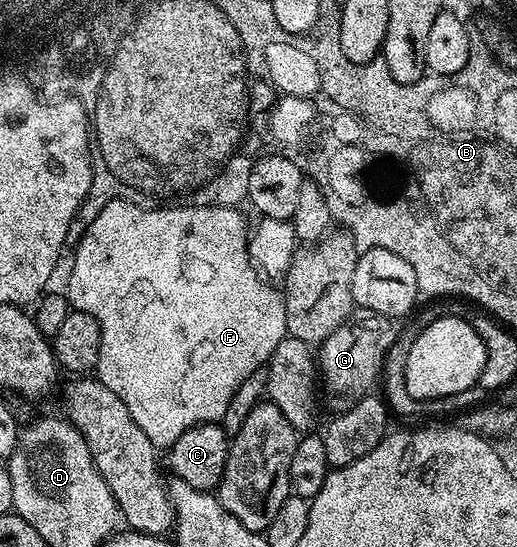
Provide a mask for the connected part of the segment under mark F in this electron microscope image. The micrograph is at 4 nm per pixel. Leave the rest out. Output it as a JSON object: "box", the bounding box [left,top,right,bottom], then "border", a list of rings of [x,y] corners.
{"box":[66,198,288,448],"border":[[[116,198],[110,204],[106,204],[102,208],[102,212],[98,212],[98,216],[94,216],[94,220],[90,224],[90,228],[86,228],[82,240],[74,248],[76,259],[72,262],[72,271],[68,274],[68,290],[66,289],[66,297],[69,307],[74,310],[86,312],[86,316],[94,316],[94,320],[100,322],[100,331],[102,332],[102,344],[98,348],[98,364],[94,371],[95,377],[100,379],[102,384],[106,384],[106,388],[110,388],[110,392],[114,392],[114,396],[118,396],[118,400],[122,400],[122,404],[126,404],[126,408],[130,408],[130,416],[134,416],[134,424],[138,424],[138,428],[142,428],[142,432],[146,432],[146,436],[150,436],[152,443],[157,448],[167,448],[174,444],[174,440],[178,440],[178,436],[182,436],[182,432],[186,432],[195,426],[201,426],[204,422],[223,423],[226,416],[226,408],[230,405],[230,400],[234,396],[234,392],[238,392],[238,387],[242,384],[242,380],[246,380],[246,376],[250,376],[250,372],[261,369],[268,362],[274,348],[278,346],[278,342],[288,334],[286,328],[286,304],[284,303],[283,293],[279,289],[276,290],[271,281],[265,280],[260,271],[256,269],[256,265],[252,262],[252,257],[248,254],[248,235],[250,233],[249,223],[244,223],[244,218],[240,215],[241,211],[235,206],[215,206],[214,208],[170,208],[169,206],[161,206],[159,209],[151,209],[147,206],[136,206],[132,202],[124,199]]]}

